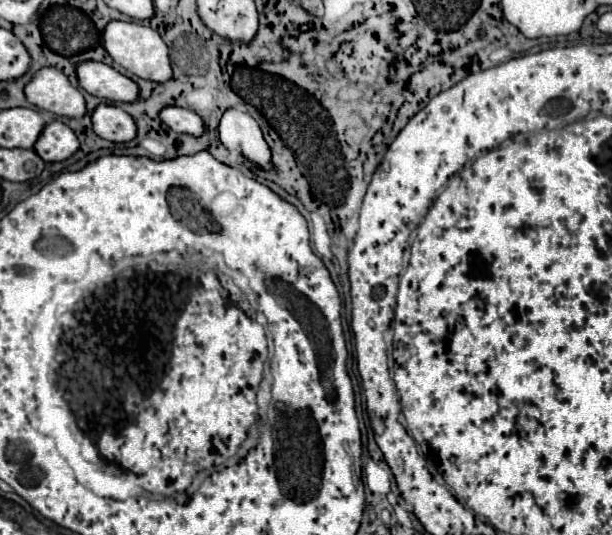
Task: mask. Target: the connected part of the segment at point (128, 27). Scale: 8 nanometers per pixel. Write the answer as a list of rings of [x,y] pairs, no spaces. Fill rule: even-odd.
[[[113,20],[107,24],[105,34],[103,34],[103,46],[109,52],[109,56],[123,66],[127,72],[143,78],[143,80],[151,80],[151,82],[167,82],[173,76],[171,70],[171,62],[169,62],[169,52],[167,52],[167,44],[161,40],[161,36],[143,24],[137,22],[119,22]]]

